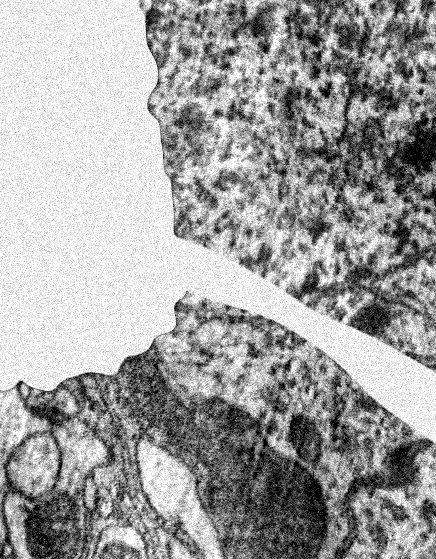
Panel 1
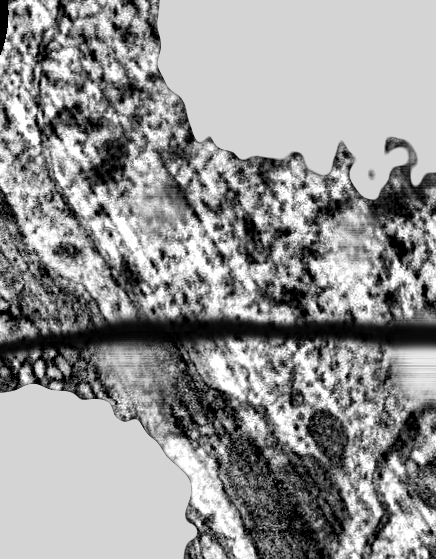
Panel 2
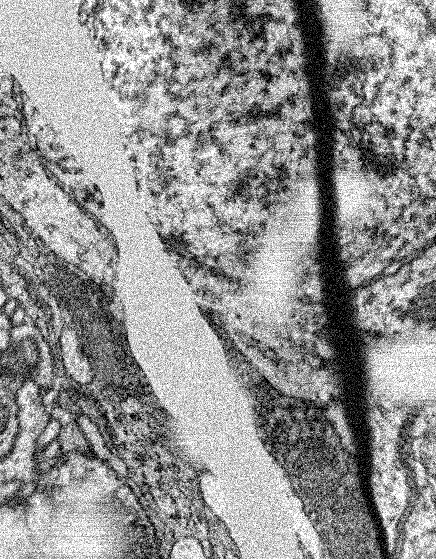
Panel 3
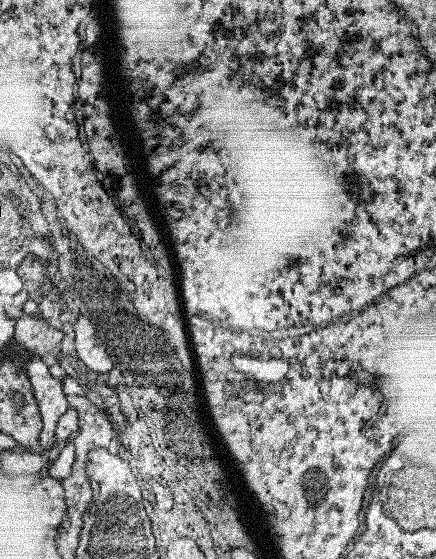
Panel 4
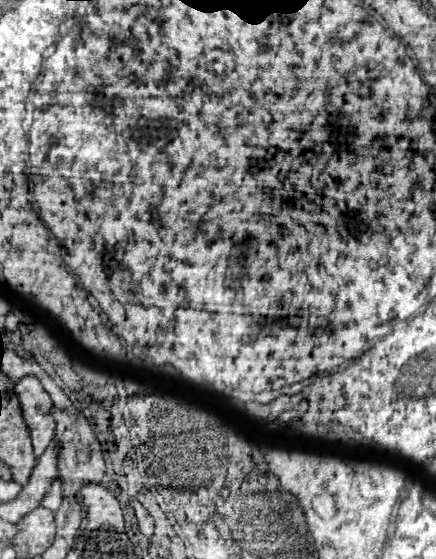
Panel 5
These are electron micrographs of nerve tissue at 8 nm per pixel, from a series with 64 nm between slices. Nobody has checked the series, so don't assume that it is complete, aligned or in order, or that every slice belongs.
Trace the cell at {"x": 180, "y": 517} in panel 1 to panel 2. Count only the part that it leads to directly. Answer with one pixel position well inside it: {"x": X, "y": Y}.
{"x": 195, "y": 476}

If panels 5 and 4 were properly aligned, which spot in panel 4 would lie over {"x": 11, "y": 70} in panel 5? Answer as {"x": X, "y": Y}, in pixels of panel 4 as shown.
{"x": 65, "y": 8}

